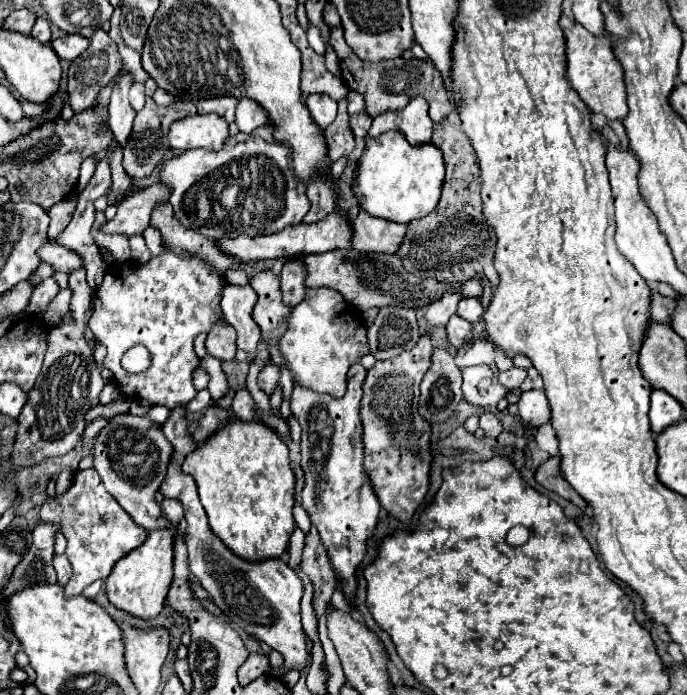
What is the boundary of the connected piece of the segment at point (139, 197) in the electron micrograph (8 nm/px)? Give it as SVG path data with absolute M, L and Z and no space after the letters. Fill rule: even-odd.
M160 182L146 186L144 190L136 192L122 204L118 204L118 212L112 220L102 224L100 232L110 232L110 234L124 234L124 236L134 236L142 234L148 228L150 222L150 212L158 202L166 202L170 192L162 188Z

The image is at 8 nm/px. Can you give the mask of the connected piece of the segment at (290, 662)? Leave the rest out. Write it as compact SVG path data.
M174 408L166 424L162 426L162 432L174 446L174 456L168 466L166 480L162 482L160 490L168 498L178 498L184 506L184 518L186 518L186 532L184 542L188 548L188 568L194 574L194 578L202 584L202 588L210 594L210 600L246 634L256 636L258 640L266 642L274 650L278 650L284 656L286 668L302 670L306 666L306 644L304 644L304 632L300 624L300 598L302 598L302 580L298 574L280 558L278 560L262 560L262 564L254 564L248 560L242 560L240 556L234 556L226 544L222 544L220 538L210 530L206 512L200 504L198 486L191 475L182 474L180 466L188 452L196 448L192 436L186 430L186 412L184 408Z

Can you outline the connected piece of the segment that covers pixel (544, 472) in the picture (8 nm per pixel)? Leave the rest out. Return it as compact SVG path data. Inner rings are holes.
M560 456L548 458L548 460L540 466L540 470L536 470L536 480L538 480L544 488L556 492L560 498L570 500L572 504L576 504L576 506L582 508L582 510L586 508L586 502L582 500L582 496L578 496L578 494L570 488L570 484L566 482L566 478L564 478L564 474L562 474L562 470L560 470ZM548 462L550 462L550 472L548 472Z

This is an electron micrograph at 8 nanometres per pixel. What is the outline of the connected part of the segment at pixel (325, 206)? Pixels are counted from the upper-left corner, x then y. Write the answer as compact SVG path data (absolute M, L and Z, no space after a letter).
M316 178L308 190L306 190L310 202L312 202L312 208L310 212L304 216L304 222L306 224L312 224L312 222L318 222L318 220L324 220L330 212L334 212L334 188L332 184L326 180L326 178Z

